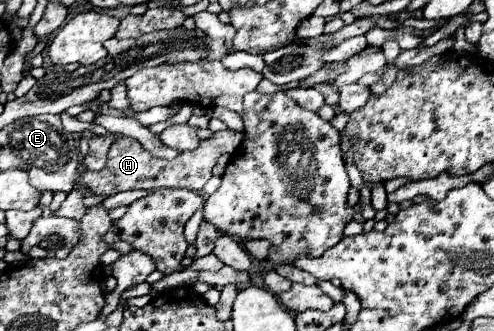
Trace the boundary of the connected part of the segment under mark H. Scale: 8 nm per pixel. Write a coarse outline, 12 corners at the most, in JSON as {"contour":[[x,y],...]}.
{"contour":[[214,132],[174,160],[138,140],[112,144],[104,170],[80,184],[106,200],[122,190],[200,192],[244,134]]}

